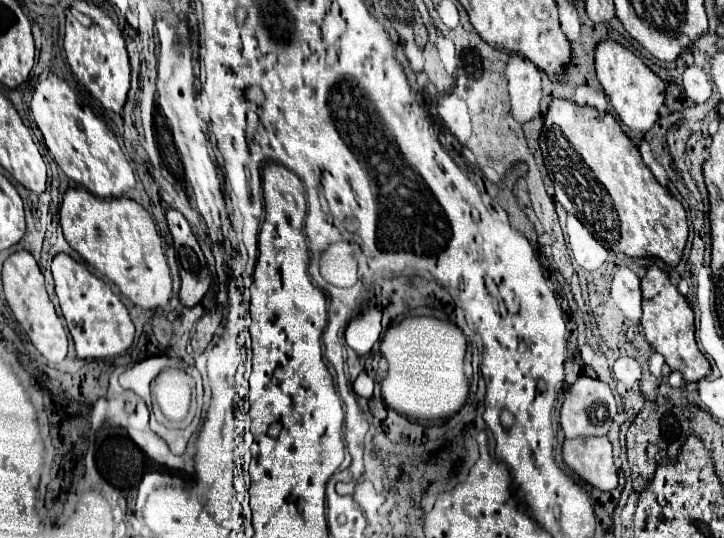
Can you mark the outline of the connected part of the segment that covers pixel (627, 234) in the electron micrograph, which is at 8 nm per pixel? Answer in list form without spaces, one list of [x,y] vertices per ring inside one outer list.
[[[553,99],[545,113],[539,147],[545,159],[547,175],[555,185],[557,201],[565,207],[565,211],[573,213],[599,243],[603,243],[613,253],[621,251],[629,257],[659,257],[673,267],[679,263],[681,251],[687,243],[685,207],[653,177],[649,167],[643,163],[635,143],[627,137],[613,115],[601,113],[589,105]]]

